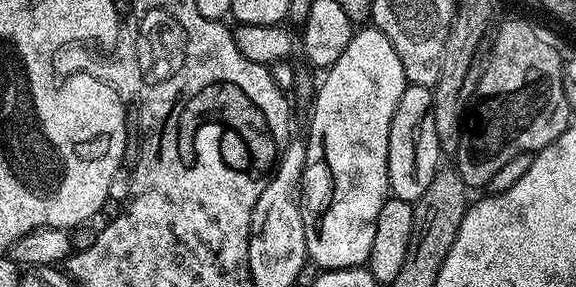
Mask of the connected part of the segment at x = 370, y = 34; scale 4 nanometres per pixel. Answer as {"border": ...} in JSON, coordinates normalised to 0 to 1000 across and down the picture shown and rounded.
{"border":[[[639,84],[613,115],[608,153],[601,153],[601,181],[580,209],[580,223],[568,233],[563,289],[554,289],[540,359],[542,429],[535,439],[531,477],[531,571],[528,575],[528,620],[521,631],[524,666],[524,767],[531,794],[531,864],[535,899],[550,916],[557,944],[604,941],[609,927],[630,930],[642,892],[642,850],[649,850],[649,794],[656,767],[656,739],[663,739],[663,711],[677,686],[674,659],[674,519],[677,516],[677,432],[684,418],[684,390],[691,376],[691,348],[698,348],[698,321],[705,296],[698,209],[691,209],[691,181],[684,181],[684,153],[670,139],[665,111],[651,91]]]}

